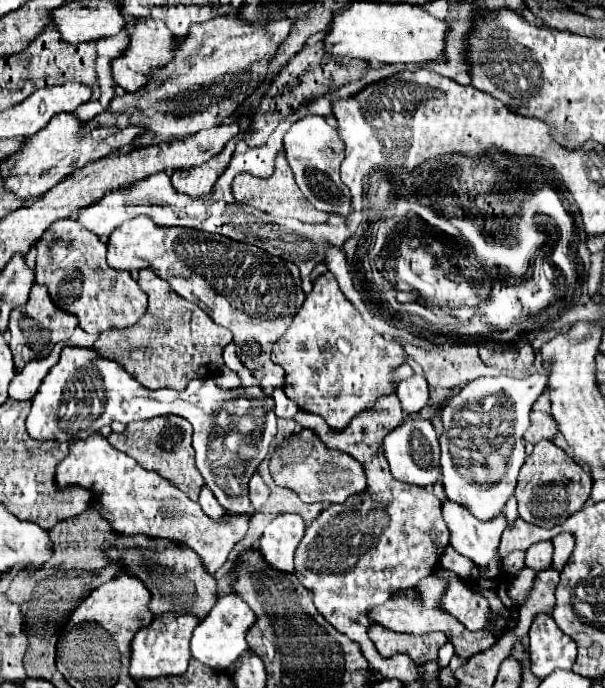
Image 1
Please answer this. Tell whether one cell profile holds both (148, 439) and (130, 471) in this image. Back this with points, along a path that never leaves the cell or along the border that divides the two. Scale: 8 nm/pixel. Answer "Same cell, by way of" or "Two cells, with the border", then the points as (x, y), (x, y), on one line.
Two cells, with the border (107, 438), (115, 449), (123, 451), (123, 453), (135, 459), (143, 469), (155, 471), (161, 477), (171, 481), (182, 492)

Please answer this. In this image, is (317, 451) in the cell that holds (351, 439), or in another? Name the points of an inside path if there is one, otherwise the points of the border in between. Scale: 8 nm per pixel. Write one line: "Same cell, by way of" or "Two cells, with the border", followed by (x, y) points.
Two cells, with the border (314, 432), (321, 438), (321, 441), (325, 442), (325, 445), (330, 447), (330, 450), (348, 453), (353, 459), (356, 459)

